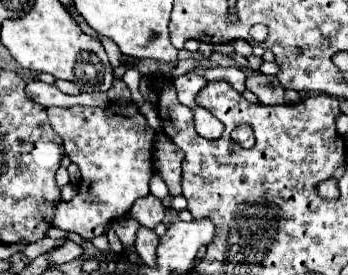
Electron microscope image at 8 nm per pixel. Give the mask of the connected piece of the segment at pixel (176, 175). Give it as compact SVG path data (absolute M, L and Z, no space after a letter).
M158 134L154 144L154 172L160 174L168 186L168 196L162 200L164 208L170 208L172 198L182 194L182 188L180 188L182 160L184 160L184 152L174 142L170 142L166 134Z

